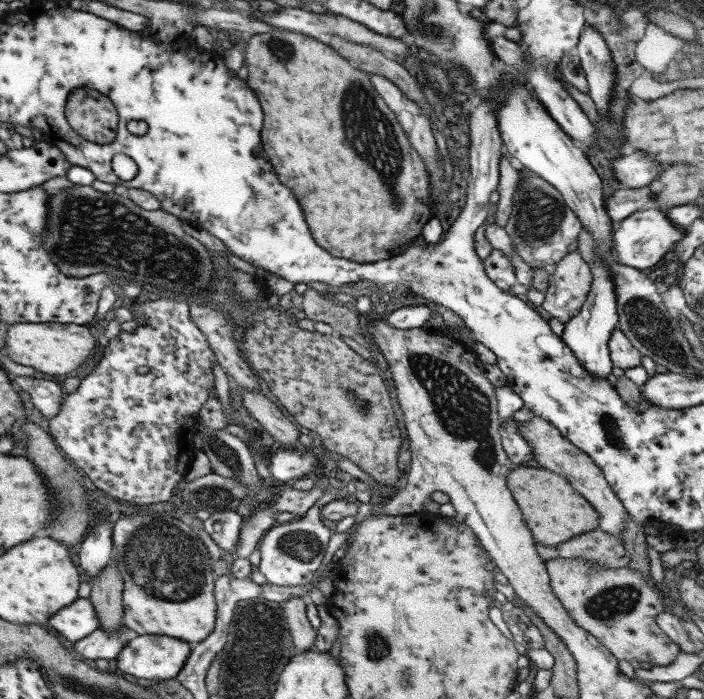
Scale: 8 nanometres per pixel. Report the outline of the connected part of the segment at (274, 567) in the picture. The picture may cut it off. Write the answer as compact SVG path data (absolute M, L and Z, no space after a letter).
M314 506L308 514L297 517L288 523L275 524L260 541L261 561L259 571L264 574L268 583L276 586L308 585L324 556L330 542L332 531L320 520L319 509Z

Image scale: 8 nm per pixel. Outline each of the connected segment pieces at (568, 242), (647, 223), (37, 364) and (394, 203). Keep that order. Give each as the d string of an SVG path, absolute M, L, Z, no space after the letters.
M527 169L521 171L523 179L520 180L520 188L514 192L511 215L505 229L513 250L534 270L556 265L570 252L576 252L578 234L583 228L578 215L563 201L562 193Z
M660 209L636 211L618 223L619 226L614 231L614 258L626 268L643 271L653 269L663 256L671 252L676 241L680 241L686 234L686 230L672 224L666 211Z
M59 323L12 324L6 330L6 342L2 354L12 358L16 364L32 366L37 372L62 376L78 370L92 350L94 350L94 336L90 334L86 325Z
M286 29L251 35L247 40L243 54L246 65L249 67L249 77L246 82L250 82L250 88L256 92L256 96L258 96L262 108L264 108L264 130L262 130L264 150L270 156L270 162L272 162L274 172L280 178L280 182L284 186L288 186L296 194L316 243L335 258L350 259L357 263L374 263L401 255L404 248L412 244L413 240L420 236L424 225L434 218L434 214L432 214L434 198L428 189L429 172L424 161L420 158L420 154L416 152L416 149L412 148L412 144L410 144L410 140L400 127L396 115L388 108L384 99L374 88L370 75L358 70L354 64L337 53L331 46L319 42L316 37Z

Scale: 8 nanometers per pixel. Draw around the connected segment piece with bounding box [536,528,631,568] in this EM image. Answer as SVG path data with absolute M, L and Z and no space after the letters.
M600 528L576 535L556 546L537 543L536 548L545 562L556 557L582 558L588 562L596 562L596 566L600 568L624 568L631 561L623 539L610 536Z

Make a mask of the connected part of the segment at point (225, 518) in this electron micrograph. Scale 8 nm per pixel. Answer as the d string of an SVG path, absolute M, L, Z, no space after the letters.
M234 511L213 512L211 517L206 519L202 528L208 536L228 554L236 555L236 546L238 546L238 538L240 538L240 526L242 526L243 518Z

